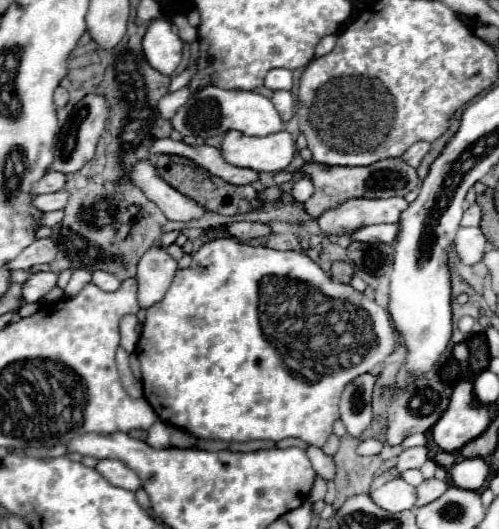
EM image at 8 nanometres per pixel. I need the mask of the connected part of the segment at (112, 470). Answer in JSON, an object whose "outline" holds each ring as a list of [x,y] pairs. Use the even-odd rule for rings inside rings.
{"outline":[[[100,460],[96,464],[96,470],[114,486],[120,486],[132,492],[142,488],[142,480],[138,478],[138,474],[120,460]]]}

